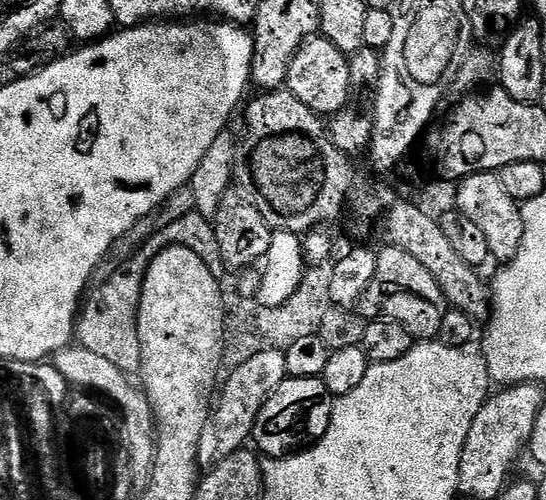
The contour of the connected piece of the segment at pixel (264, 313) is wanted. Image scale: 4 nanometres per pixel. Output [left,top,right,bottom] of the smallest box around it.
[222,260,334,371]

